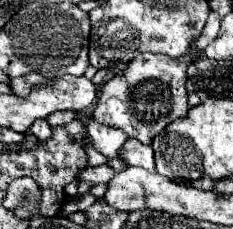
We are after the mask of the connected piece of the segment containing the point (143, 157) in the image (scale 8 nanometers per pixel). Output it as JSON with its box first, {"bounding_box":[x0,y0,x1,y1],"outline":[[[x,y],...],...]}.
{"bounding_box":[119,138,155,172],"outline":[[[129,138],[123,148],[119,150],[119,156],[127,166],[141,166],[149,172],[155,172],[155,162],[153,162],[153,148],[145,146],[141,142],[135,142],[135,138]]]}

